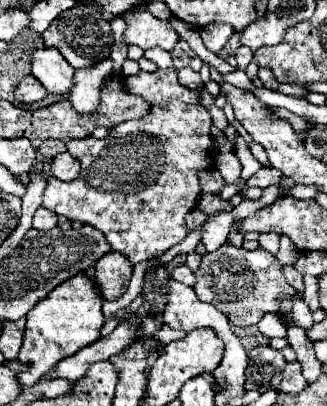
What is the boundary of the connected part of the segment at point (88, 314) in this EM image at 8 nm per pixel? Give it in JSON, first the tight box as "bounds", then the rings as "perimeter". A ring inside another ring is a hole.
{"bounds":[16,273,104,387],"perimeter":[[[80,273],[60,283],[56,291],[48,293],[48,299],[42,299],[36,307],[32,307],[32,311],[28,311],[24,343],[18,355],[18,361],[22,365],[28,365],[28,369],[16,373],[18,383],[22,387],[38,383],[46,373],[50,373],[56,367],[56,363],[70,357],[72,353],[78,353],[82,347],[88,347],[100,337],[104,315],[102,315],[102,299],[98,299],[96,293],[98,291],[92,277]]]}

